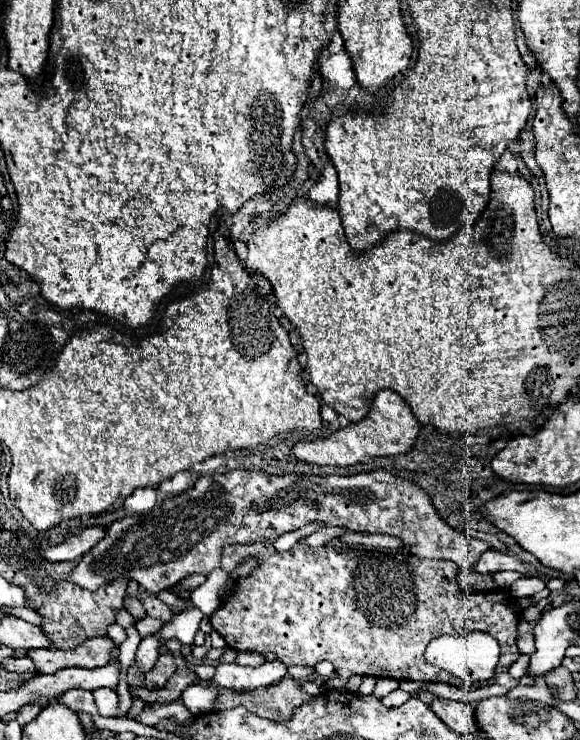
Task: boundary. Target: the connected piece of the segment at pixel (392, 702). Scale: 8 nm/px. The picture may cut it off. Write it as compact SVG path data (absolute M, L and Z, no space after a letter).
M396 688L394 692L390 692L388 696L384 696L384 698L382 698L382 704L386 704L386 706L394 708L394 706L402 706L402 704L404 704L404 702L408 702L410 698L412 698L412 694L408 694L408 692L404 692L404 690Z

